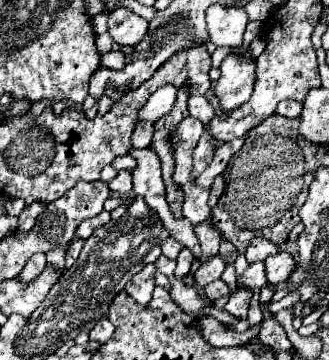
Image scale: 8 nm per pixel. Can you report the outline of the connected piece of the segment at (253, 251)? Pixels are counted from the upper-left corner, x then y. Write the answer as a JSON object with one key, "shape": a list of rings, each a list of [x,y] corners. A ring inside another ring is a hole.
{"shape":[[[255,237],[255,239],[249,243],[249,247],[245,249],[245,257],[247,257],[247,261],[263,261],[265,257],[275,255],[277,251],[279,251],[279,249],[277,249],[275,243],[265,241],[263,237]]]}

